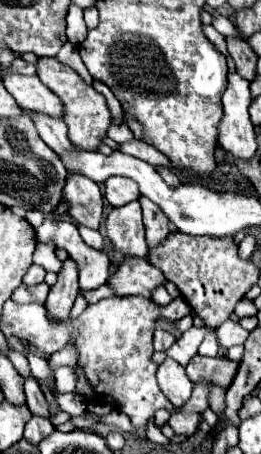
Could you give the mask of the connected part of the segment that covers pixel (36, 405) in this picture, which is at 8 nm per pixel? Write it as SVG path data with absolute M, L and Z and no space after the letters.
M25 378L25 396L27 396L27 406L33 414L51 418L49 406L47 406L45 396L43 396L43 392L39 388L39 382L35 378Z

